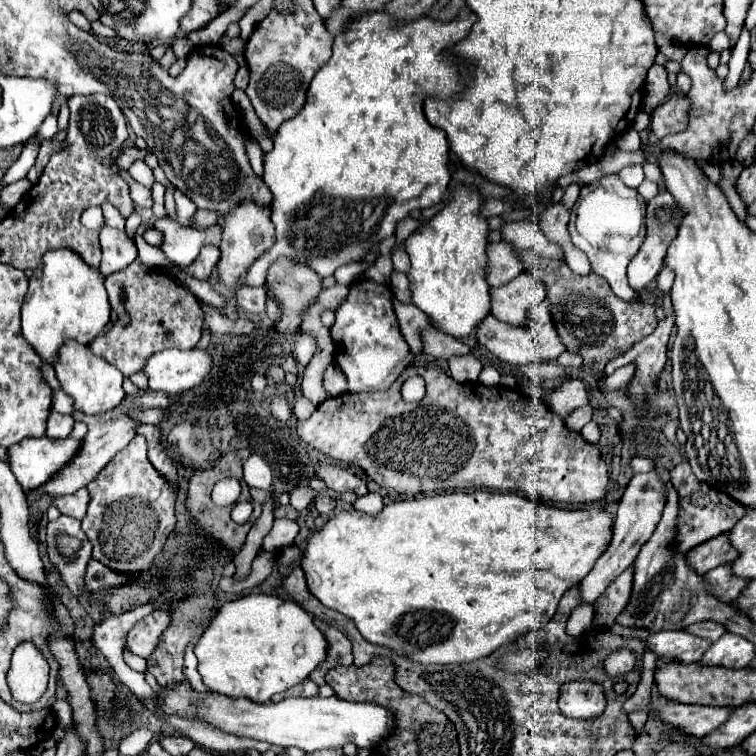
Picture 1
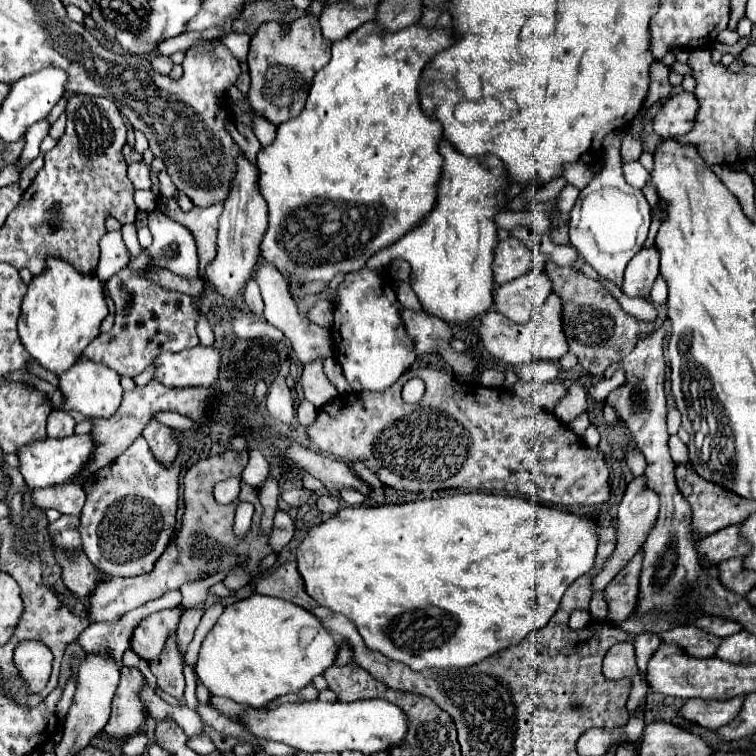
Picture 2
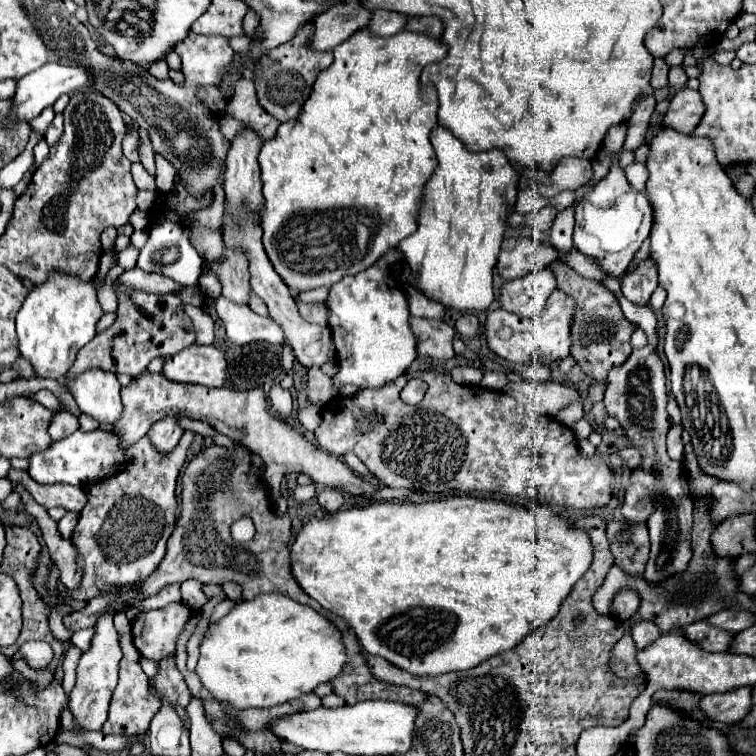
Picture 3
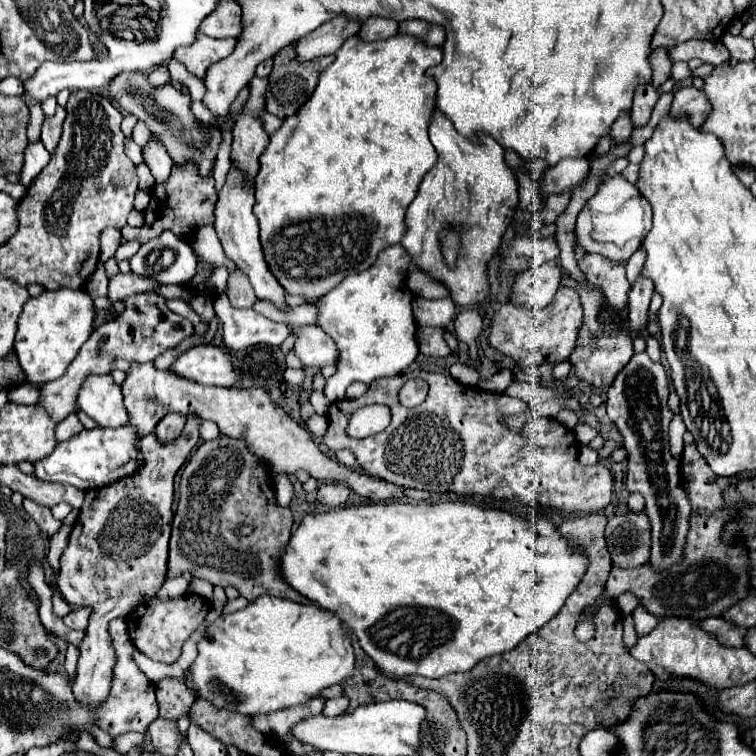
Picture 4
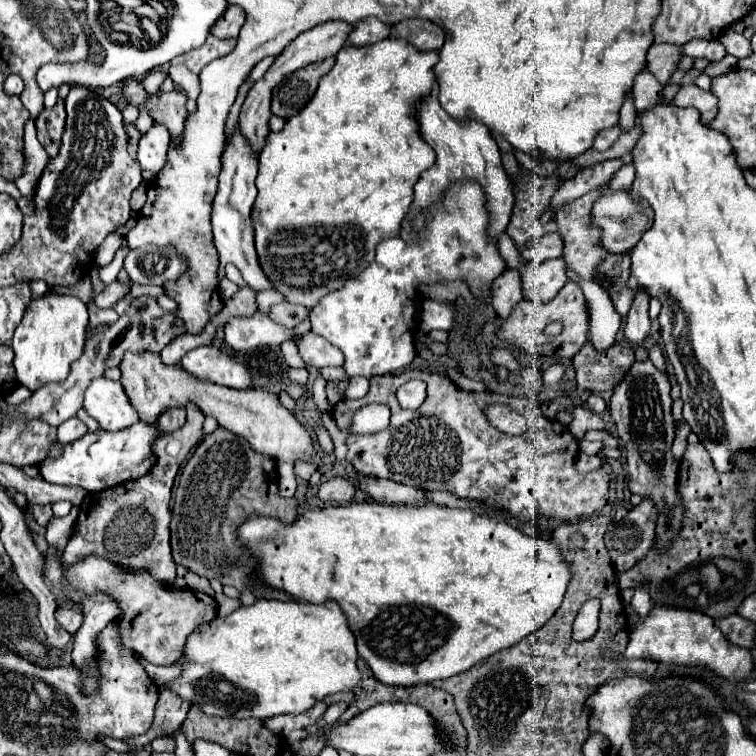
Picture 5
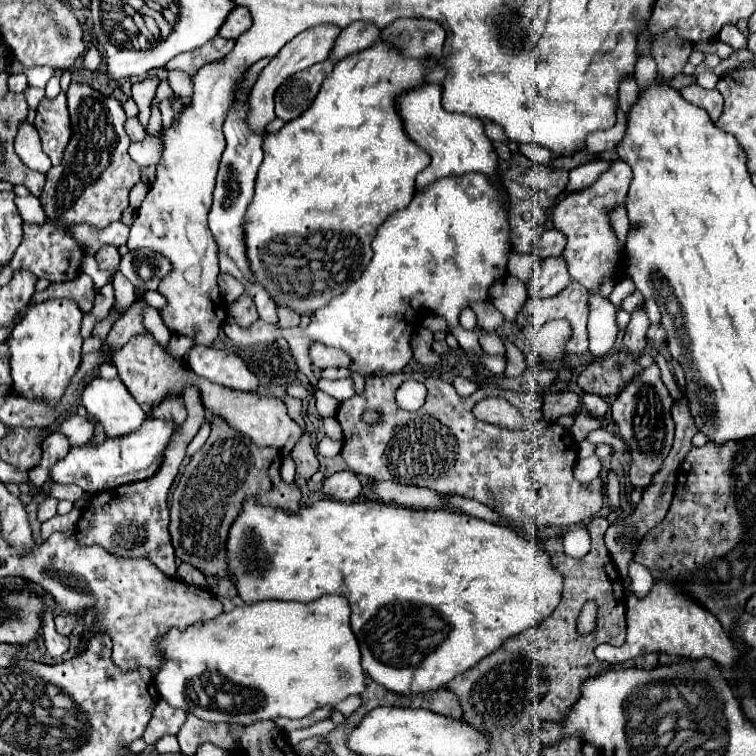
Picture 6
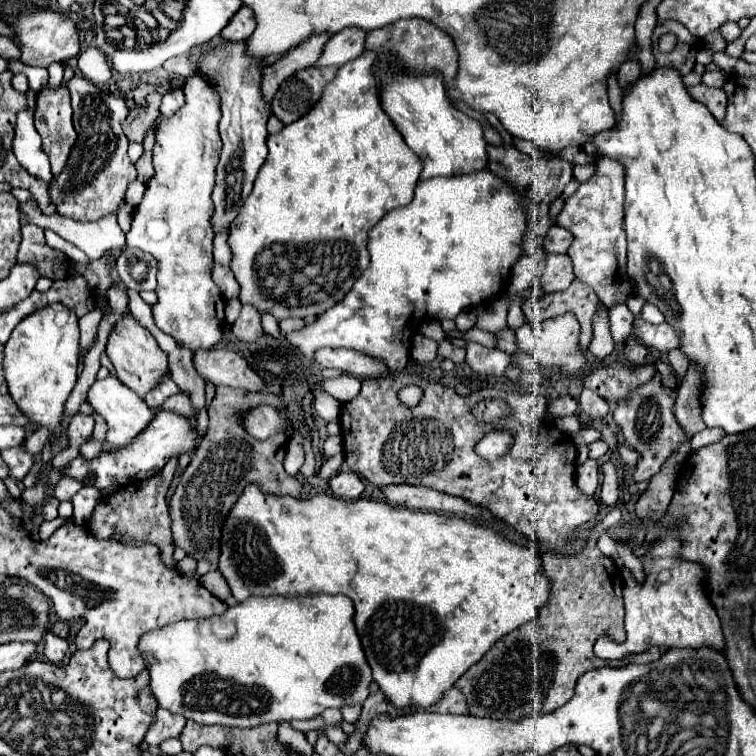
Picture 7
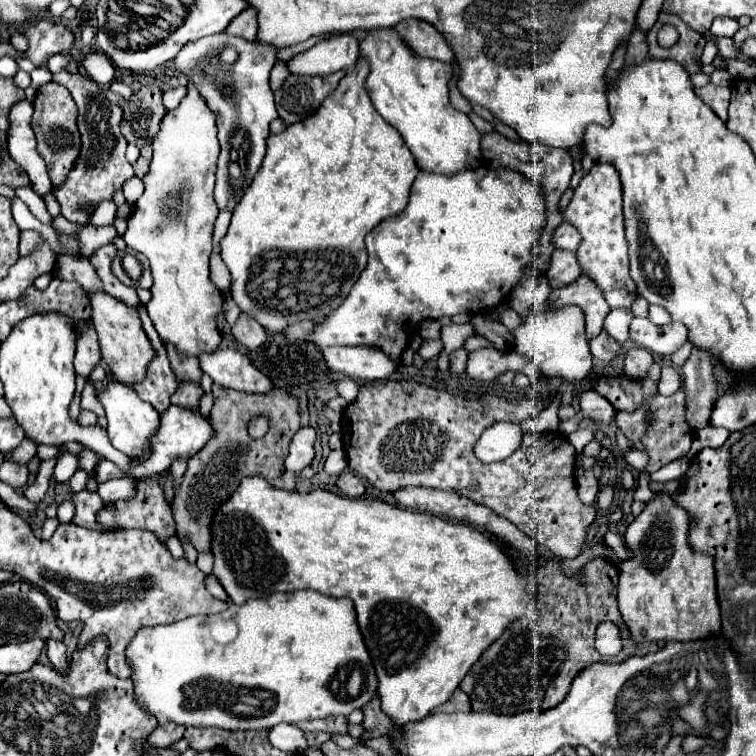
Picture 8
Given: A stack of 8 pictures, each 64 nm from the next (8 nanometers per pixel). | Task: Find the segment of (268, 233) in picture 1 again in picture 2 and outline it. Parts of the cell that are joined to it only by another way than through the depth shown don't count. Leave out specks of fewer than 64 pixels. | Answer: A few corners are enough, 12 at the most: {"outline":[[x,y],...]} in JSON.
{"outline":[[244,156],[206,280],[242,294],[268,230],[258,168]]}

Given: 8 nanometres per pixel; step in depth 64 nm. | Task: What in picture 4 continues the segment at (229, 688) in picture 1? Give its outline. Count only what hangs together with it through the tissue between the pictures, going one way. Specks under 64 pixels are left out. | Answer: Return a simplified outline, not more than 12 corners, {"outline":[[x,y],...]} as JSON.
{"outline":[[276,596],[210,624],[200,698],[246,716],[352,676],[336,614]]}

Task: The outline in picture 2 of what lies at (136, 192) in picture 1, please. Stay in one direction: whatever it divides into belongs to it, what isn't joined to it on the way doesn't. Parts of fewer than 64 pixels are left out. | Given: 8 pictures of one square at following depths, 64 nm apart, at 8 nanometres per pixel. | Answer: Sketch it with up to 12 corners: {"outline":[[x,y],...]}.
{"outline":[[136,190],[134,202],[140,210],[152,212],[156,196],[152,190]]}

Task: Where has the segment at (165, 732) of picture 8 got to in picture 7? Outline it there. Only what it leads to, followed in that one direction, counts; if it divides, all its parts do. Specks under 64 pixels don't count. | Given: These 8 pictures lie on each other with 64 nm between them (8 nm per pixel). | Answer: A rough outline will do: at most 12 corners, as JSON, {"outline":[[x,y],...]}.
{"outline":[[164,708],[156,710],[156,722],[144,736],[148,746],[178,738],[184,716]]}

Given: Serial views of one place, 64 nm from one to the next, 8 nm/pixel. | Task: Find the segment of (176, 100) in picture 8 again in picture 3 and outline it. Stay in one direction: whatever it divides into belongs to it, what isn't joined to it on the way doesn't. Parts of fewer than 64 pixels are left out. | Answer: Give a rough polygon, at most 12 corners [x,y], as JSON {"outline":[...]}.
{"outline":[[156,153],[155,181],[160,194],[174,186],[174,166]]}

